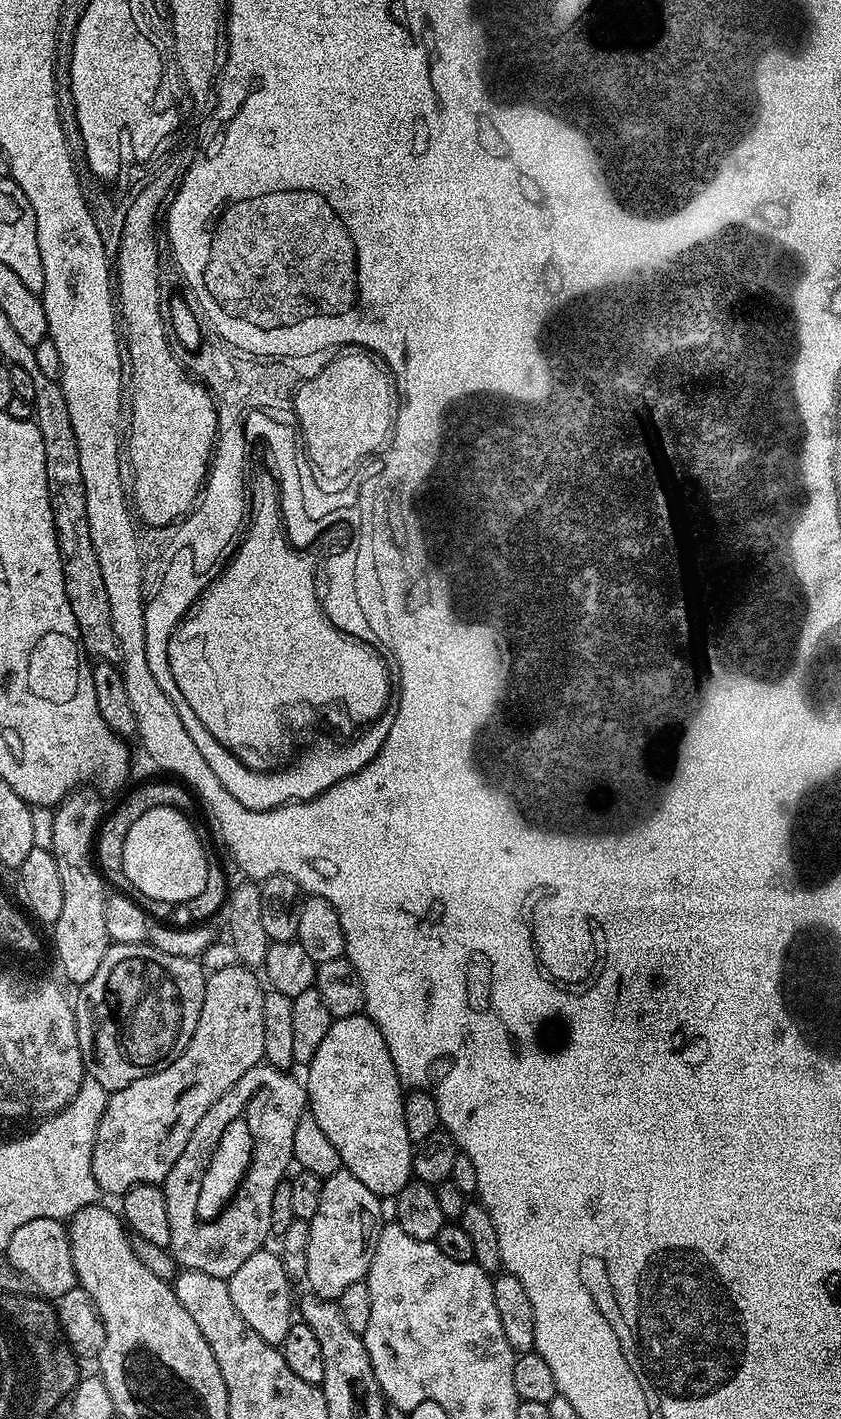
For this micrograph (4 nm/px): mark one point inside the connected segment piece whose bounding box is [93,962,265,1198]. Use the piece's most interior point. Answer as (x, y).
(145, 1126)

